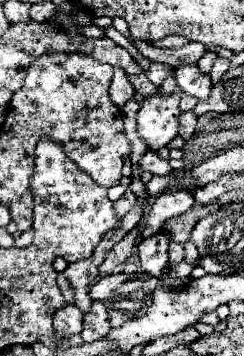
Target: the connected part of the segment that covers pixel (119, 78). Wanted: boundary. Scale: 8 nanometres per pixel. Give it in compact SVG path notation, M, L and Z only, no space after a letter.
M115 69L115 77L111 81L111 87L109 87L109 95L111 95L111 101L123 109L127 101L131 101L131 95L135 95L135 91L131 89L131 83L127 81L127 75L123 73L123 69Z

